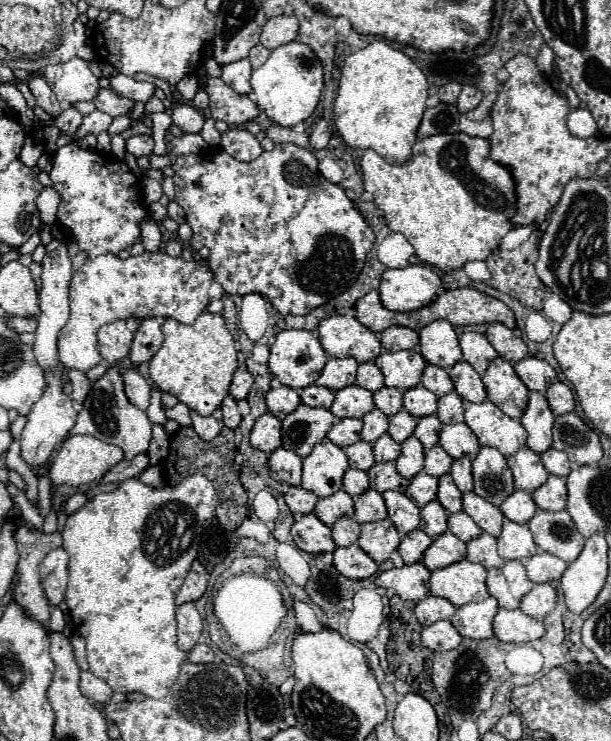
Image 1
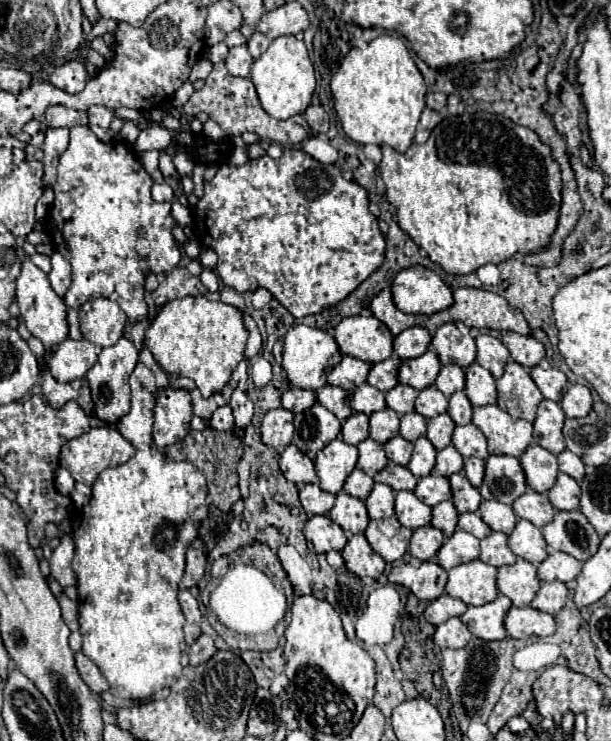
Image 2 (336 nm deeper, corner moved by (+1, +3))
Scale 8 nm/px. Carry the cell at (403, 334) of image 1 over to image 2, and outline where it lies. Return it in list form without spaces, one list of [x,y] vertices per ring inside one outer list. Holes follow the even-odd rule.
[[[406,328],[404,332],[400,332],[394,338],[394,352],[402,358],[402,360],[410,360],[410,358],[418,358],[422,356],[428,346],[432,342],[432,336],[426,328]]]

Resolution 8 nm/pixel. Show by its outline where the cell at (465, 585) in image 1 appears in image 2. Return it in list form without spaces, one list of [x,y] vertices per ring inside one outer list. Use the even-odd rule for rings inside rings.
[[[482,560],[460,564],[448,572],[446,592],[470,606],[482,606],[498,596],[496,568]]]

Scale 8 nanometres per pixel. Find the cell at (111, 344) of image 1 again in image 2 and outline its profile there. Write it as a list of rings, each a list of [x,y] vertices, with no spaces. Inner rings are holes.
[[[94,298],[78,308],[80,330],[86,340],[98,348],[112,346],[124,336],[126,314],[110,298]]]

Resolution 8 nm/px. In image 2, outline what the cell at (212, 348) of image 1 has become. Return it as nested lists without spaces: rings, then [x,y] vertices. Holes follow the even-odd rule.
[[[186,296],[166,302],[146,330],[146,344],[158,364],[172,376],[188,376],[196,382],[202,396],[212,396],[224,384],[240,360],[244,360],[244,346],[248,330],[242,312],[224,302],[212,302],[204,296]]]

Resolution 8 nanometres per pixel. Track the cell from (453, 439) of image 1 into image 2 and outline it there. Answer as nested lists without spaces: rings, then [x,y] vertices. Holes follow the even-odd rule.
[[[470,422],[466,426],[456,426],[452,434],[452,444],[454,448],[464,456],[478,456],[478,458],[488,458],[488,446],[486,446],[486,436]]]

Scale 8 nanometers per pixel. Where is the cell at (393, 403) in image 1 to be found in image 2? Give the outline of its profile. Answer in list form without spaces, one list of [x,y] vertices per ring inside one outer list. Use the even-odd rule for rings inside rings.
[[[398,384],[386,392],[386,404],[388,404],[388,408],[392,408],[398,414],[408,414],[408,412],[414,412],[416,396],[418,396],[418,392],[414,388]]]

